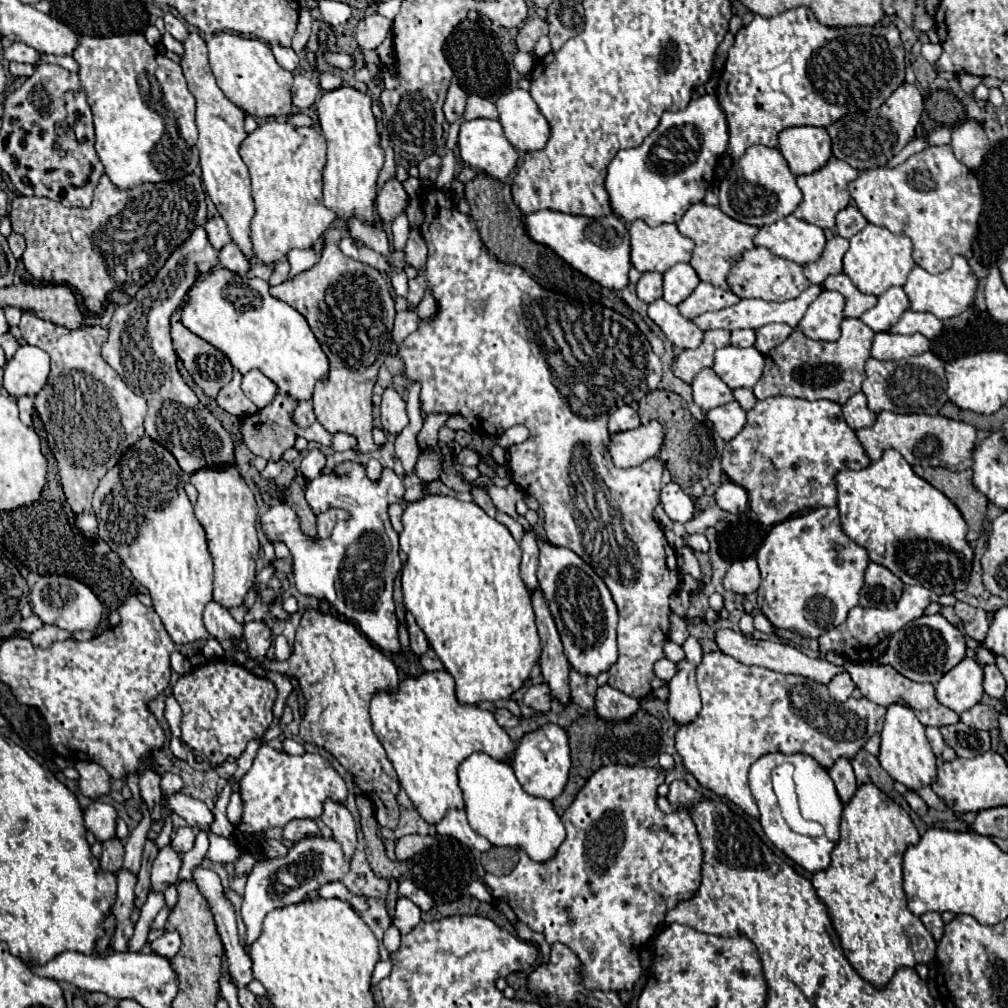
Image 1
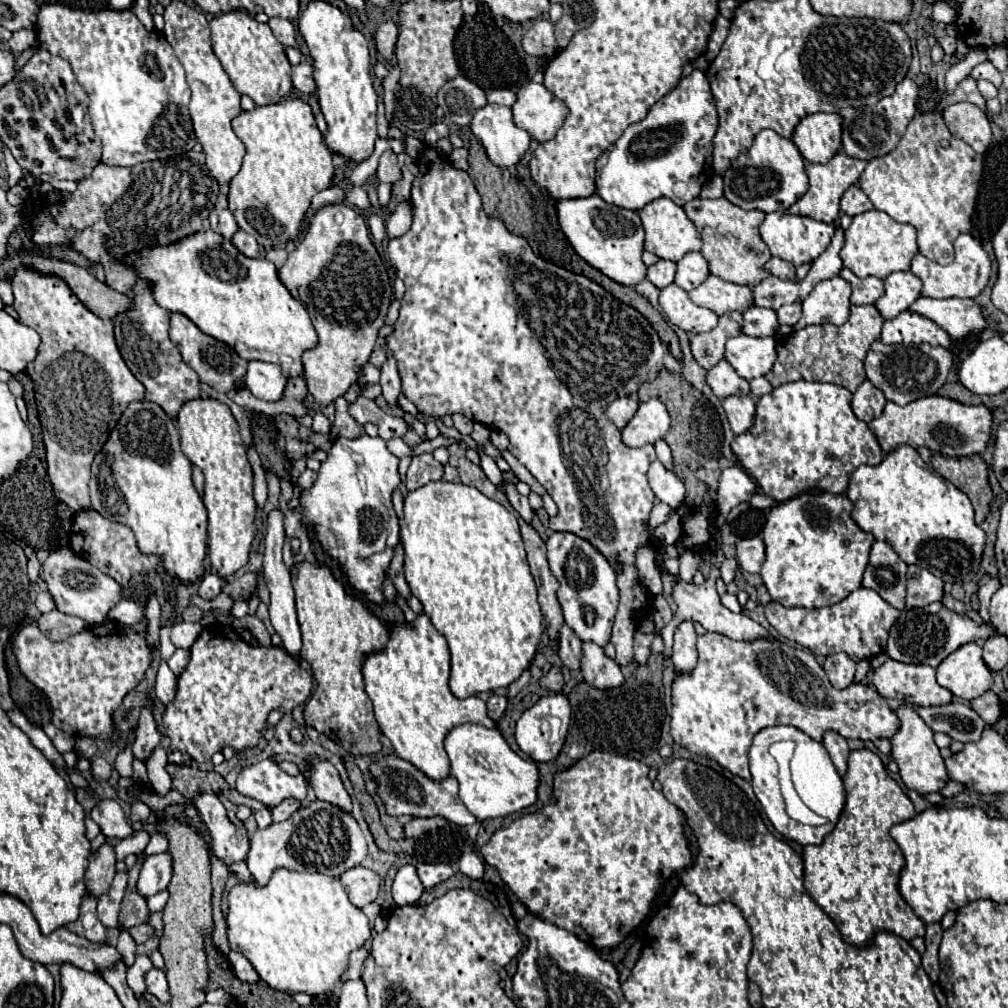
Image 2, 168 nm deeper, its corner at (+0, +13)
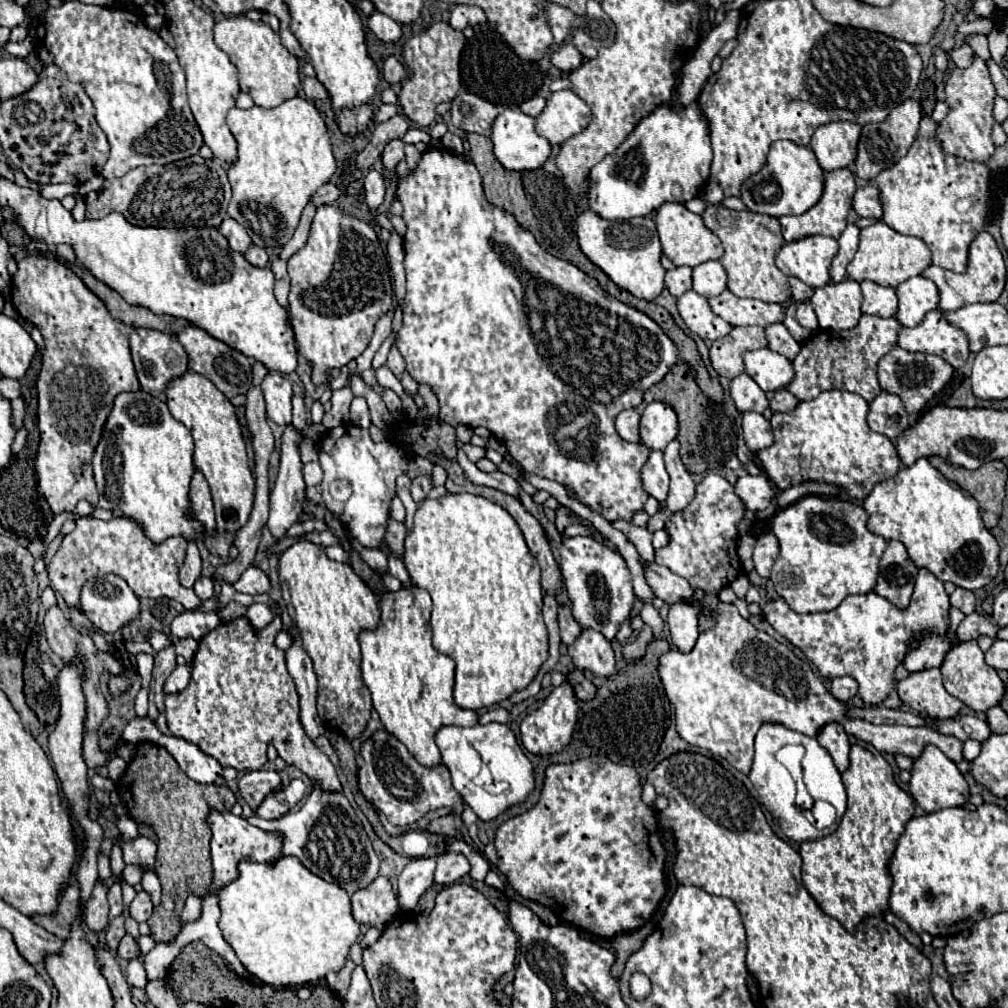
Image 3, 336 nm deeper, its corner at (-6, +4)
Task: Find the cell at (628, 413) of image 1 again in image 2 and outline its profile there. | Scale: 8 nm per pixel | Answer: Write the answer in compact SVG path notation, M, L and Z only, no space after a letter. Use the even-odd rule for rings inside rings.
M620 397L620 399L616 399L614 403L608 405L606 415L608 415L608 419L618 429L622 429L634 417L636 411L638 411L638 401L636 399L632 399L632 397Z

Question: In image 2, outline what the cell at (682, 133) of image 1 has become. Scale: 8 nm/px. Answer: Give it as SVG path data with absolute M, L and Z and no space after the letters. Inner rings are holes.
M692 71L688 77L684 77L674 91L664 95L642 119L640 123L630 125L616 143L606 149L598 161L596 161L596 193L610 205L618 205L624 209L638 211L644 205L668 197L678 205L684 205L692 199L696 199L702 191L702 185L712 175L712 139L716 135L718 127L718 111L716 101L710 91L710 83L704 75L704 71Z

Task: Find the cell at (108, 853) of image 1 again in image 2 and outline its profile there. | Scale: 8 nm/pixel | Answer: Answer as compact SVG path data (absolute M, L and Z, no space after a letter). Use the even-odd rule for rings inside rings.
M104 843L96 853L90 857L90 865L86 869L86 887L94 897L108 891L112 879L116 875L116 853L110 843Z

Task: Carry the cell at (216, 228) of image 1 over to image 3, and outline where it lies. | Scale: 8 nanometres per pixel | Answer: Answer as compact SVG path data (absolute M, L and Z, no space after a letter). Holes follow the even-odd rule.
M226 218L226 220L220 224L220 232L228 238L230 248L236 250L236 252L240 252L240 254L244 254L244 252L250 248L250 244L252 244L248 232L246 232L236 220L232 220L232 218Z

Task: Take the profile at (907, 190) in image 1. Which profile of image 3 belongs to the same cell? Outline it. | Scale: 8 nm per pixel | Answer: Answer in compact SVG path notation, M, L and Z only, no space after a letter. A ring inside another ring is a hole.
M924 116L920 120L918 136L916 136L914 144L910 146L908 154L902 160L898 160L892 168L882 170L874 182L882 194L882 208L884 208L882 220L900 234L922 238L922 242L932 252L932 264L952 270L956 274L962 274L968 264L968 246L976 238L976 234L984 230L984 224L986 224L988 178L990 178L990 172L988 172L986 164L968 162L964 158L944 154L940 142L936 140L936 122L930 120L928 116Z

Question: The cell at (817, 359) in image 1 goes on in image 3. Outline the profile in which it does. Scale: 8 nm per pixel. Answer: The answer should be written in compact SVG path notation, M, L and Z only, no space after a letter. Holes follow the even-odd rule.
M864 314L858 326L852 330L818 330L812 338L802 342L802 350L792 362L796 378L790 382L788 390L798 400L812 400L824 390L848 390L872 402L882 392L876 378L878 360L896 346L900 330L902 324L898 324L896 318L880 318L868 314Z

